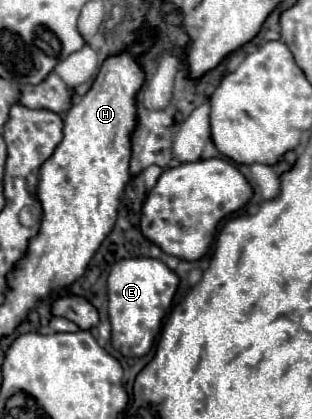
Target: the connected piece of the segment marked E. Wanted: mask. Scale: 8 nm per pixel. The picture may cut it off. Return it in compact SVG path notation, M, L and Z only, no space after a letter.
M129 258L113 266L109 274L109 318L111 318L111 344L123 356L145 356L155 336L161 332L163 318L171 308L173 296L179 286L179 276L155 258Z

